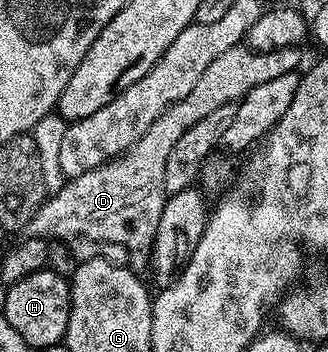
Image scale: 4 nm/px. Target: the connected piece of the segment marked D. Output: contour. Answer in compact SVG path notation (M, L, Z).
M237 46L226 50L226 54L214 58L214 62L210 62L210 66L206 66L202 78L198 78L198 82L195 83L194 90L190 90L190 94L186 94L186 98L170 105L154 121L150 130L146 130L146 134L142 134L142 138L138 138L138 142L134 142L134 146L130 146L115 160L110 160L107 164L98 166L86 174L69 179L57 192L51 193L45 199L44 205L36 211L34 218L30 218L26 229L27 235L39 236L40 239L49 242L64 242L69 239L67 236L72 236L71 238L83 237L86 240L101 240L122 246L128 251L129 257L147 257L152 251L154 234L158 230L158 218L162 218L162 210L164 209L166 199L164 178L170 146L174 146L174 142L178 142L178 138L182 138L182 134L186 134L186 130L190 130L190 126L194 126L194 122L202 122L202 118L206 118L206 114L210 114L210 110L218 110L218 106L236 104L246 93L254 90L254 86L258 86L258 82L270 82L270 78L278 78L278 74L295 72L301 67L301 64L302 62L297 60L296 56L281 56L276 51L254 52L247 46Z

